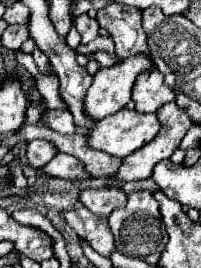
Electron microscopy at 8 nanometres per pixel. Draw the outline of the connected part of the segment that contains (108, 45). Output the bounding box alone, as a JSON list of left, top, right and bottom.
[76,38,114,54]

